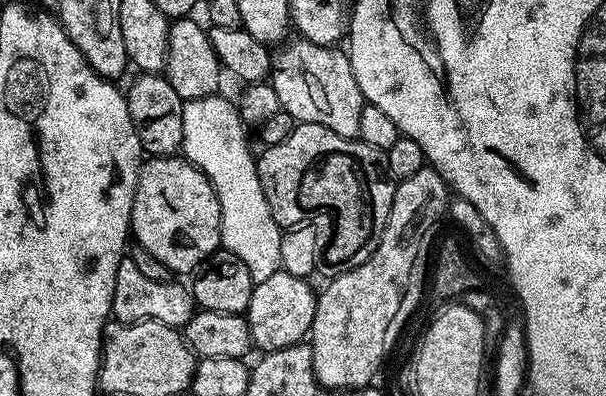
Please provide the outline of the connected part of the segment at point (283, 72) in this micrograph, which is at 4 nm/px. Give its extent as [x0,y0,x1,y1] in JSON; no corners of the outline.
[271,39,367,138]

